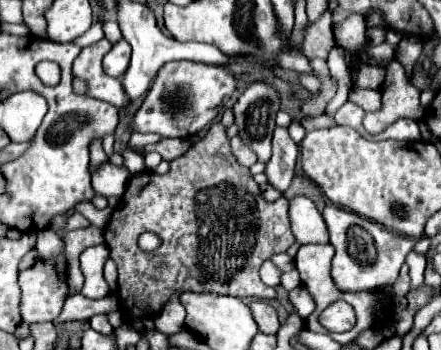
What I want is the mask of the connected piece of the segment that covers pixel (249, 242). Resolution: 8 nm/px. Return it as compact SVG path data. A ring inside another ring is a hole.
M213 123L209 133L199 143L191 145L185 155L171 161L169 173L155 175L151 171L143 171L129 179L125 195L121 197L105 227L105 243L109 245L109 257L117 263L119 271L117 297L121 311L127 317L141 319L147 315L157 315L157 311L161 311L161 307L173 293L183 291L207 291L239 299L273 299L275 289L261 283L259 267L265 259L277 253L285 253L295 243L295 239L289 223L289 201L277 199L273 203L267 203L261 197L261 191L253 181L249 169L241 167L231 155L225 127L221 123ZM144 231L157 231L157 235L161 237L161 247L157 251L145 253L138 247L138 237Z

